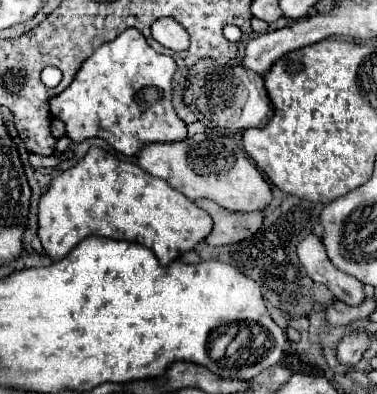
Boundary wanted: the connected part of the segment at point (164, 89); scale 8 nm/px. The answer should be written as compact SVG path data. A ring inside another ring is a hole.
M126 29L80 65L70 87L50 99L50 113L66 125L66 137L74 143L100 137L124 155L138 155L148 143L182 141L186 123L176 117L170 99L174 71L172 57L156 53L138 29Z

